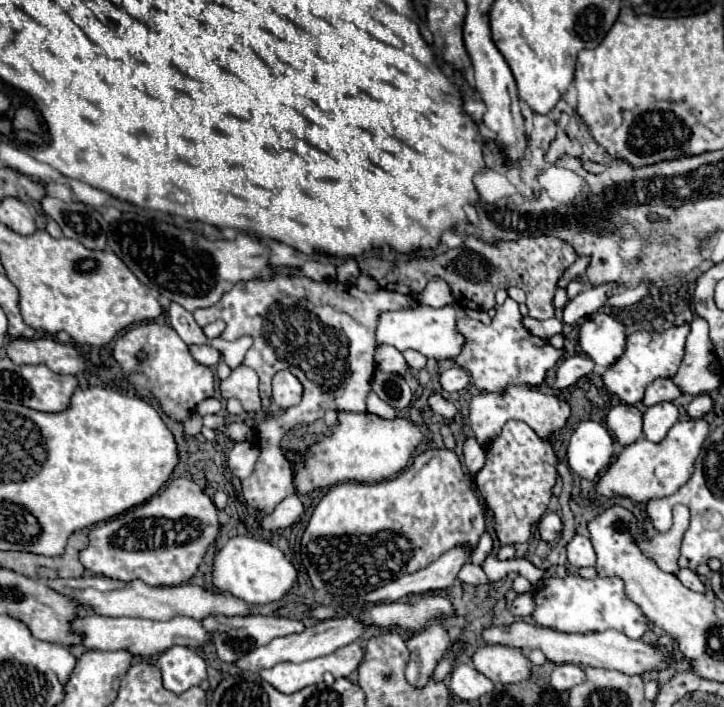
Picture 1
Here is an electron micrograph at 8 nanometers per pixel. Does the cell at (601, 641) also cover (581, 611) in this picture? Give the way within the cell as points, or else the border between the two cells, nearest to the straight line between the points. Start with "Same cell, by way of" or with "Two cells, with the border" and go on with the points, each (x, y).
Two cells, with the border (545, 626), (546, 628), (554, 628), (554, 630), (569, 633), (586, 633), (614, 629), (622, 632), (628, 638), (633, 638), (634, 640), (641, 639)

